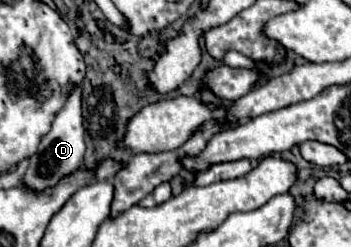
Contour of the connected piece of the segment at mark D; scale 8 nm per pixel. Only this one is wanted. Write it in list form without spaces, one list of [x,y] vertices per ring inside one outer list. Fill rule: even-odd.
[[[76,84],[72,86],[72,92],[64,104],[64,108],[56,114],[50,132],[42,138],[38,152],[30,158],[28,172],[22,180],[22,184],[34,188],[34,190],[44,190],[48,186],[54,186],[62,176],[72,174],[78,170],[84,162],[84,120],[82,120],[82,86]]]

